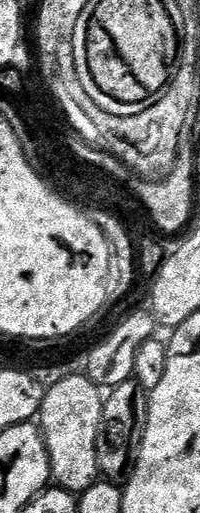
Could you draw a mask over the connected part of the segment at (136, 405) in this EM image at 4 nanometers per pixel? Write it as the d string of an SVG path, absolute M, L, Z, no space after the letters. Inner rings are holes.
M130 381L112 388L104 396L103 402L105 408L97 438L97 466L108 482L124 485L135 473L135 465L139 461L139 449L143 445L149 416L149 392L141 383Z

